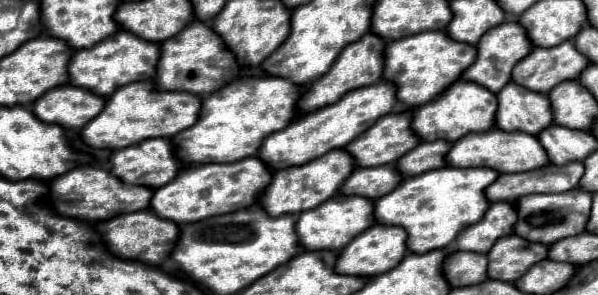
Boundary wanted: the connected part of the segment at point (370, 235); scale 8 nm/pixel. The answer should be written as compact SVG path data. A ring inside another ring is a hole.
M374 224L368 230L364 230L362 234L358 234L358 238L354 238L350 244L346 244L346 248L338 254L334 270L338 274L372 278L372 276L384 274L384 272L392 270L394 266L398 266L398 262L404 258L404 254L406 254L406 230L402 230L402 226Z

